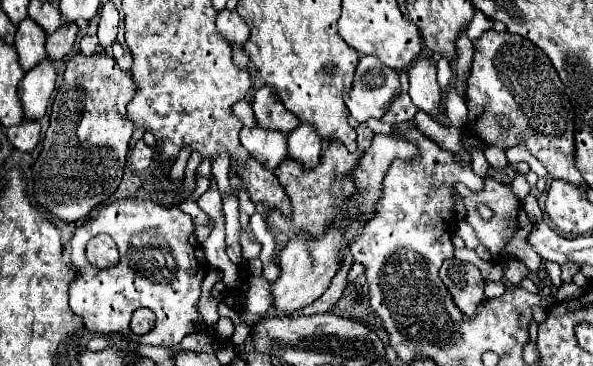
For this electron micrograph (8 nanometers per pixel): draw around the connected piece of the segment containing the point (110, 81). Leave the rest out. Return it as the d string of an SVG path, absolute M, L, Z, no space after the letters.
M99 51L95 55L75 53L69 59L67 69L63 73L63 83L51 105L51 115L49 115L51 125L43 141L45 149L41 151L39 161L33 165L35 199L41 207L45 207L49 213L57 215L63 221L73 223L85 217L93 207L111 199L111 195L117 191L121 183L129 141L135 129L135 123L127 119L127 109L125 109L127 103L133 99L133 95L135 95L135 81L131 77L131 71L121 69L117 61L105 51Z

